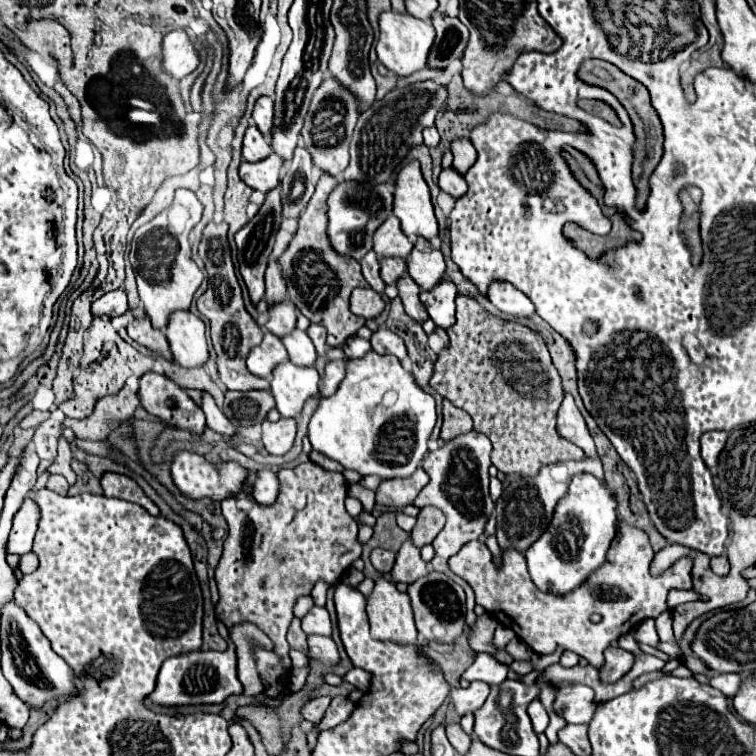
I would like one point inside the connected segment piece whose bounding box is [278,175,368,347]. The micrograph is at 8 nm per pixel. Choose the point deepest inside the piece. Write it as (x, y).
(319, 282)

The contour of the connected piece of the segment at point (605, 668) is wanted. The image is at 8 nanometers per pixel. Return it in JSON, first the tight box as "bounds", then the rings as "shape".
{"bounds":[598,647,634,683],"shape":[[[608,647],[604,651],[604,665],[598,671],[606,683],[616,683],[632,665],[634,665],[632,653],[624,651],[620,647]]]}

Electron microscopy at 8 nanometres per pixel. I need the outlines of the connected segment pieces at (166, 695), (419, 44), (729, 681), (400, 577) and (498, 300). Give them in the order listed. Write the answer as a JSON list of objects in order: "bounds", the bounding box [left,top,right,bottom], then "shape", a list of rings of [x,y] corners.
[{"bounds":[148,643,242,705],"shape":[[[230,643],[224,653],[218,651],[192,651],[186,655],[168,657],[162,663],[154,693],[148,697],[160,705],[200,705],[222,703],[228,695],[240,695],[242,683],[236,677],[236,653]]]},{"bounds":[376,11,434,77],"shape":[[[396,11],[380,13],[378,23],[380,23],[380,37],[376,43],[376,53],[378,53],[380,63],[386,69],[398,73],[400,77],[408,77],[418,69],[426,69],[424,65],[428,61],[428,53],[430,53],[430,47],[434,43],[432,23],[416,19],[408,13],[396,13]]]},{"bounds":[708,673,742,697],"shape":[[[738,673],[712,675],[712,677],[708,679],[708,685],[712,685],[714,689],[720,689],[726,697],[734,697],[736,691],[740,689],[740,679],[742,679],[742,675],[738,675]]]},{"bounds":[392,539,428,583],"shape":[[[408,539],[404,541],[404,545],[398,551],[396,557],[396,565],[392,569],[392,577],[398,583],[412,583],[418,577],[424,577],[428,573],[428,565],[422,561],[420,557],[420,549]]]},{"bounds":[488,281,534,317],"shape":[[[494,281],[488,287],[488,299],[506,315],[510,317],[532,317],[534,305],[532,301],[520,293],[516,287],[508,285],[506,281]]]}]

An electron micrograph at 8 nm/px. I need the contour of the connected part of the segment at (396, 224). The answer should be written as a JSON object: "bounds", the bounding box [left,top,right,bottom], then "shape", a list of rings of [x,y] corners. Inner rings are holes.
{"bounds":[372,215,414,257],"shape":[[[394,215],[388,217],[388,221],[384,221],[376,229],[372,241],[374,241],[374,253],[378,257],[406,257],[414,247],[410,239],[402,233],[400,221]]]}

